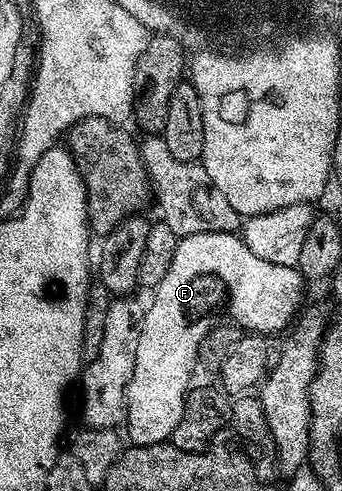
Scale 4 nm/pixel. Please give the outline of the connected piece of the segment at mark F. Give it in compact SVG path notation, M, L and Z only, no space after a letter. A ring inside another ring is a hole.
M220 231L178 238L171 269L152 292L153 304L146 309L145 315L143 311L139 323L141 332L135 349L135 373L131 377L131 385L127 385L127 413L123 424L127 439L129 434L128 442L135 447L146 447L172 440L175 425L179 425L179 417L183 417L185 397L191 390L189 378L197 367L199 345L207 333L218 326L217 314L221 310L230 311L237 318L235 323L238 328L272 337L276 331L284 332L298 318L305 287L307 281L296 266L275 265L271 261L263 261L263 257L255 257L240 234Z

